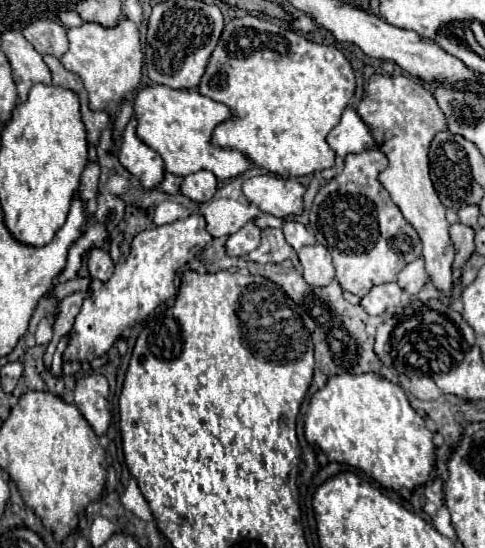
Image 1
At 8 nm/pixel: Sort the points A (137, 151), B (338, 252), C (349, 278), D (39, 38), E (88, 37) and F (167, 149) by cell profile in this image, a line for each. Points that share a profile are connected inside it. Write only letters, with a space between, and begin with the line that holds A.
A
B C
D
E
F

